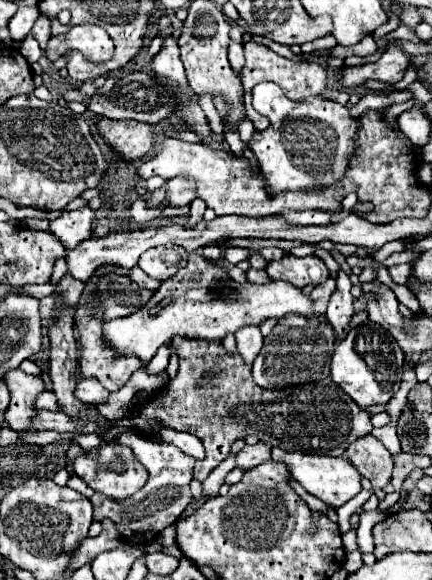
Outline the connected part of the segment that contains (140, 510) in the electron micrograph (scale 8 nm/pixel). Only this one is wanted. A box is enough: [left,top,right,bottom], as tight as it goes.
[91,430,195,544]

